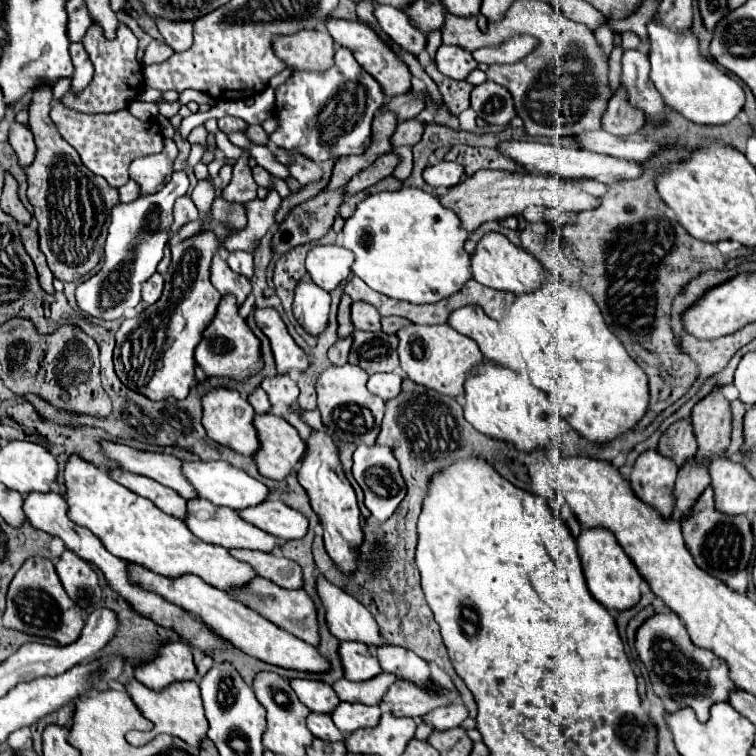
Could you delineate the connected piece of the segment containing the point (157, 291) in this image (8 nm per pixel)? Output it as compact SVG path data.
M158 272L152 278L148 278L142 284L142 300L146 304L154 304L160 298L160 294L162 294L162 284L164 284L164 280L162 280L162 276Z

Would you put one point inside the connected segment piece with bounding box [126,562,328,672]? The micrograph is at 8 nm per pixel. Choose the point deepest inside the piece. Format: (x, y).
(246, 629)

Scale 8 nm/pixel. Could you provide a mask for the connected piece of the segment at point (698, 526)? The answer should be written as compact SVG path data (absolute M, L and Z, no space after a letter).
M706 488L700 498L694 502L688 516L682 520L682 534L684 542L694 556L694 562L708 572L710 576L726 582L732 574L746 568L750 552L754 550L754 536L750 528L750 520L746 516L724 516L716 512L712 504L712 488Z

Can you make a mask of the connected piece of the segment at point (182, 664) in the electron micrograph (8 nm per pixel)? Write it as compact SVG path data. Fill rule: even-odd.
M182 642L166 644L152 662L136 668L136 680L154 692L162 692L174 682L194 680L196 674L192 652Z

